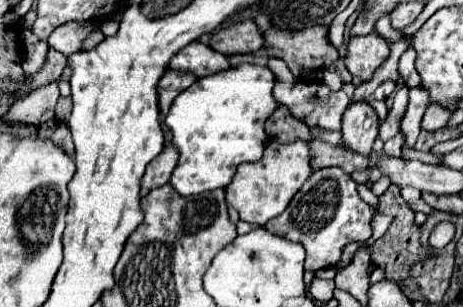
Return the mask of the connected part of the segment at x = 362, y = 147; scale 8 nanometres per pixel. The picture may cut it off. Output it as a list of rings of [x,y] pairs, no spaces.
[[[366,102],[350,104],[342,116],[342,144],[362,156],[372,152],[372,144],[378,138],[378,116]]]

